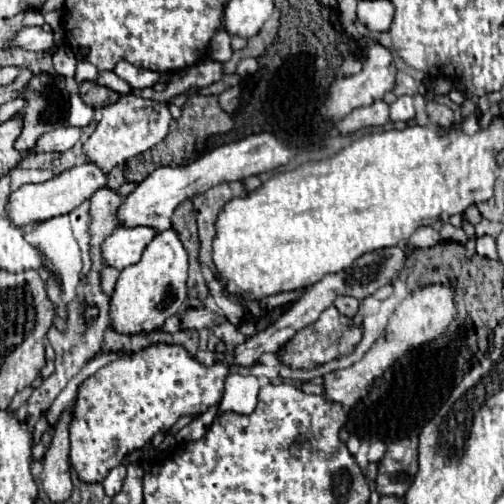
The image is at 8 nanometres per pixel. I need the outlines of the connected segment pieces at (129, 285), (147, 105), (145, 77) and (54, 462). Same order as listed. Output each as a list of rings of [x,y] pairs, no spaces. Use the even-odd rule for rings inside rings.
[[[174,229],[158,233],[150,247],[142,253],[140,263],[120,273],[116,289],[110,297],[110,319],[116,333],[150,335],[162,329],[164,321],[186,307],[188,301],[188,255]]]
[[[132,93],[120,95],[116,103],[102,107],[102,121],[98,123],[90,139],[84,143],[84,151],[92,163],[96,163],[102,171],[108,173],[112,171],[112,167],[122,165],[130,157],[158,145],[166,137],[170,121],[172,121],[172,115],[170,115],[168,103],[158,103]]]
[[[118,61],[114,67],[114,73],[128,81],[134,89],[144,89],[144,87],[152,87],[154,83],[160,81],[160,71],[152,71],[152,69],[142,69],[142,67],[134,67],[128,61]]]
[[[66,409],[54,429],[52,445],[44,457],[44,471],[42,471],[42,485],[46,495],[54,503],[62,503],[70,497],[72,481],[70,481],[70,437],[68,427],[72,421],[72,411]]]

